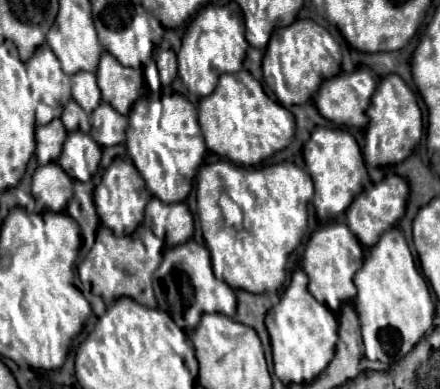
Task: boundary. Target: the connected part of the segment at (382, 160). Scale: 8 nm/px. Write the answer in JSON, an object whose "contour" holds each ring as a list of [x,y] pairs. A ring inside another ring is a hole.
{"contour":[[[387,75],[379,81],[377,91],[371,97],[369,119],[371,123],[366,127],[363,155],[371,167],[397,165],[405,161],[423,135],[423,117],[417,105],[417,97],[399,75]]]}

